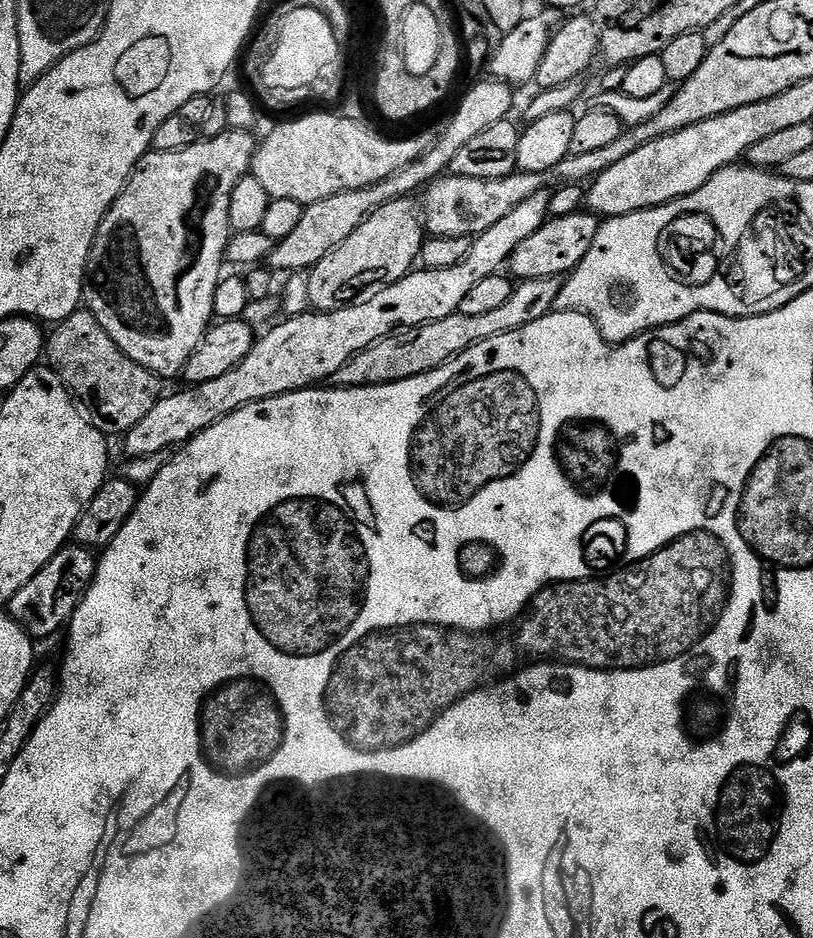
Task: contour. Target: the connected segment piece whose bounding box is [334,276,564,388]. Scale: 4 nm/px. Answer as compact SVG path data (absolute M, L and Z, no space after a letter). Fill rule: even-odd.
M559 276L521 280L513 287L510 298L506 298L506 303L489 310L487 314L462 314L458 311L450 318L442 318L438 322L397 328L388 336L374 341L366 350L351 356L346 366L342 366L342 370L336 372L335 387L365 388L379 384L393 384L399 380L414 378L418 374L426 374L442 366L447 360L462 354L470 346L486 342L486 338L513 332L522 326L530 326L530 322L538 322L538 318L549 316L555 309L563 285L564 280Z

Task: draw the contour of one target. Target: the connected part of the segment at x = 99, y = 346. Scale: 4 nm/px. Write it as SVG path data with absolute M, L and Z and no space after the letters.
M78 310L53 328L56 329L50 332L46 340L47 363L105 433L128 432L138 426L138 422L142 422L150 410L154 410L162 395L161 377L131 360L112 341L110 334L102 330L98 318L94 318L92 312Z

